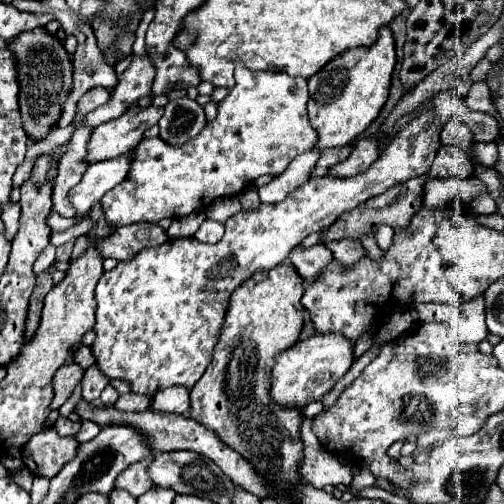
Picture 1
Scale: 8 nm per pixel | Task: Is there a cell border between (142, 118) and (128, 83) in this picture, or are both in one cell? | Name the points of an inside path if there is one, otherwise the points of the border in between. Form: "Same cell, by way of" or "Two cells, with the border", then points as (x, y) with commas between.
Two cells, with the border (93, 128), (98, 127), (101, 123), (118, 119), (121, 115), (125, 114), (125, 111), (129, 110), (129, 107), (137, 104)

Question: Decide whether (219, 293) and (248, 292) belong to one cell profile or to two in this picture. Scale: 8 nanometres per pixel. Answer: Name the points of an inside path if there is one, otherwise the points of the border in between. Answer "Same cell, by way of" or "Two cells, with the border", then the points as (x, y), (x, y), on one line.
Two cells, with the border (221, 333), (225, 315), (229, 308), (229, 297), (233, 294), (233, 291), (236, 291), (257, 271), (269, 270), (277, 265)

